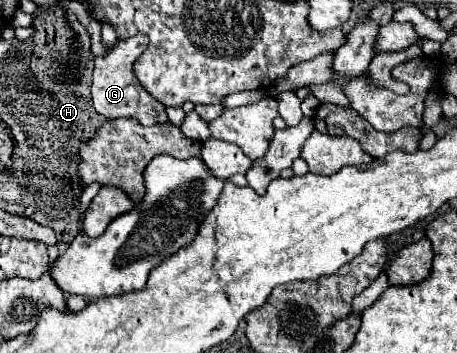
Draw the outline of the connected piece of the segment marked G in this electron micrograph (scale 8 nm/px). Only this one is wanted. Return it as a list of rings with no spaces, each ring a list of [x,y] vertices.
[[[138,33],[130,39],[118,41],[108,55],[94,59],[92,105],[100,115],[104,115],[108,119],[134,117],[134,119],[138,119],[140,125],[156,125],[156,123],[166,121],[166,107],[162,103],[154,101],[154,97],[150,97],[150,93],[146,93],[146,89],[142,89],[142,85],[138,83],[136,73],[134,73],[134,59],[138,59],[144,53],[146,45],[148,45],[148,37]]]

